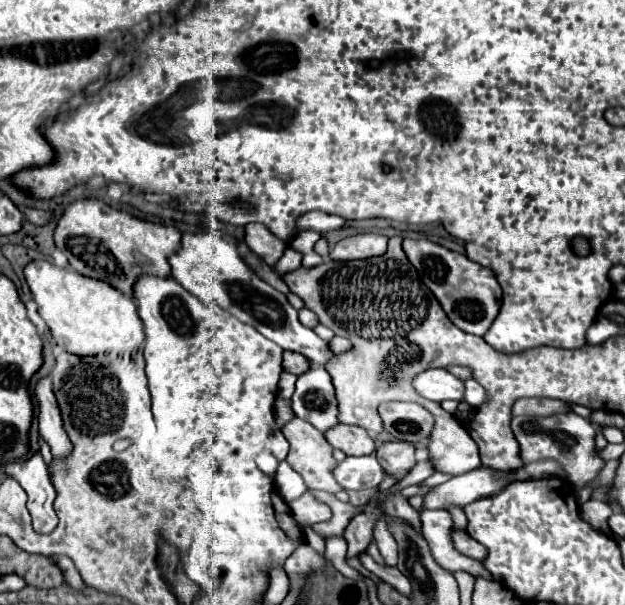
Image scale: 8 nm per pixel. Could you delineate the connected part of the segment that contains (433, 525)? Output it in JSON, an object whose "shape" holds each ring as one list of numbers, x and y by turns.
{"shape":[[425,509,421,513,421,523,423,523,421,533,429,543,431,555,441,567,447,567,447,571,451,573,465,571,473,577,483,577,483,579,493,581,493,575,483,567,483,563,461,555,453,547,453,541,451,541,453,523,451,523,451,515,445,509,437,509,437,511]]}

